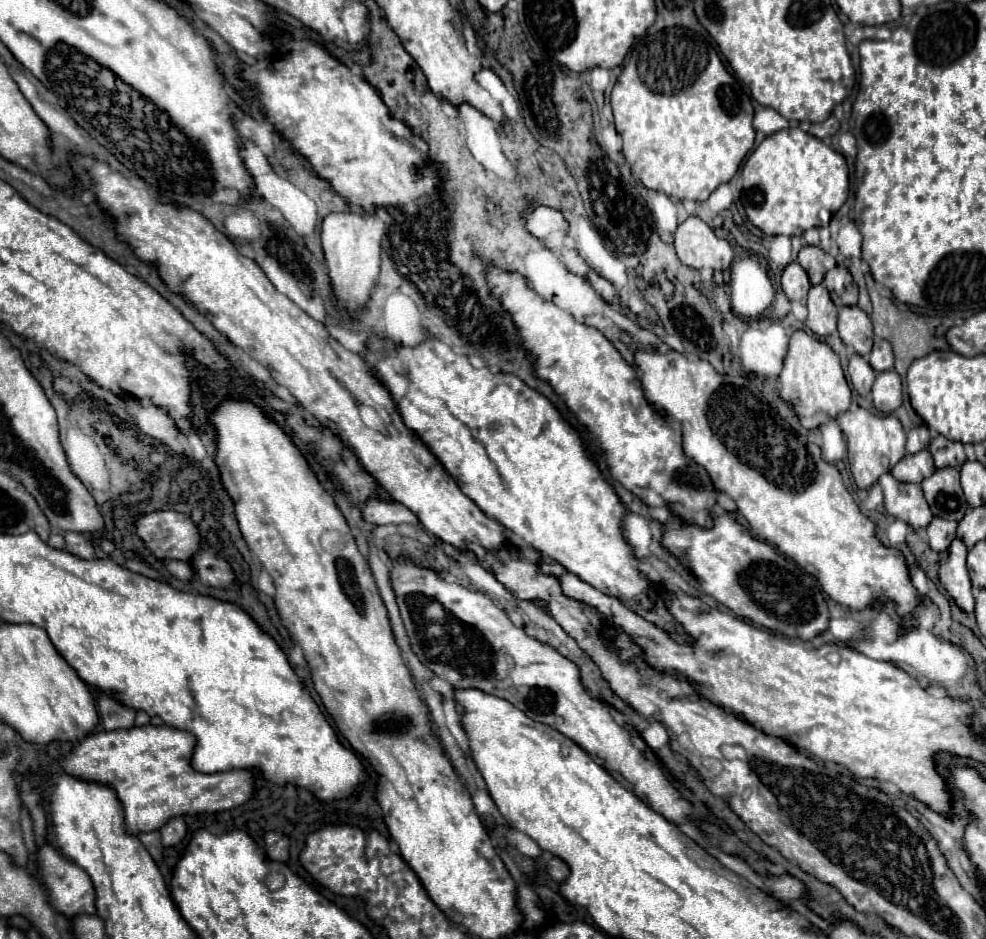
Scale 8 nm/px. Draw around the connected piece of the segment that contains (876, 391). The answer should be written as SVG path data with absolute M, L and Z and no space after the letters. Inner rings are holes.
M895 370L879 372L871 394L873 394L873 404L881 414L891 414L893 410L897 410L901 406L901 396L903 396L899 374Z

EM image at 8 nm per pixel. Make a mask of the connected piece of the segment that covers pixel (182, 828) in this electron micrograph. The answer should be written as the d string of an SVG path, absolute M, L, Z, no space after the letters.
M171 818L159 832L161 832L163 846L177 846L185 838L187 826L185 826L183 818Z

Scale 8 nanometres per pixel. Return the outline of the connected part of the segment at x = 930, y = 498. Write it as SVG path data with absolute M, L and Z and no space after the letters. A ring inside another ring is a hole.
M941 468L933 476L921 482L925 500L931 506L931 512L937 518L949 518L959 522L969 504L965 502L961 484L959 484L959 470L957 468Z

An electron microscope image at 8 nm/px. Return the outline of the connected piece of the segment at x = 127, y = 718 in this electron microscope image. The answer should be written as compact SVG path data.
M101 694L99 698L99 718L105 730L121 730L131 728L135 722L135 710L121 706L111 696Z

